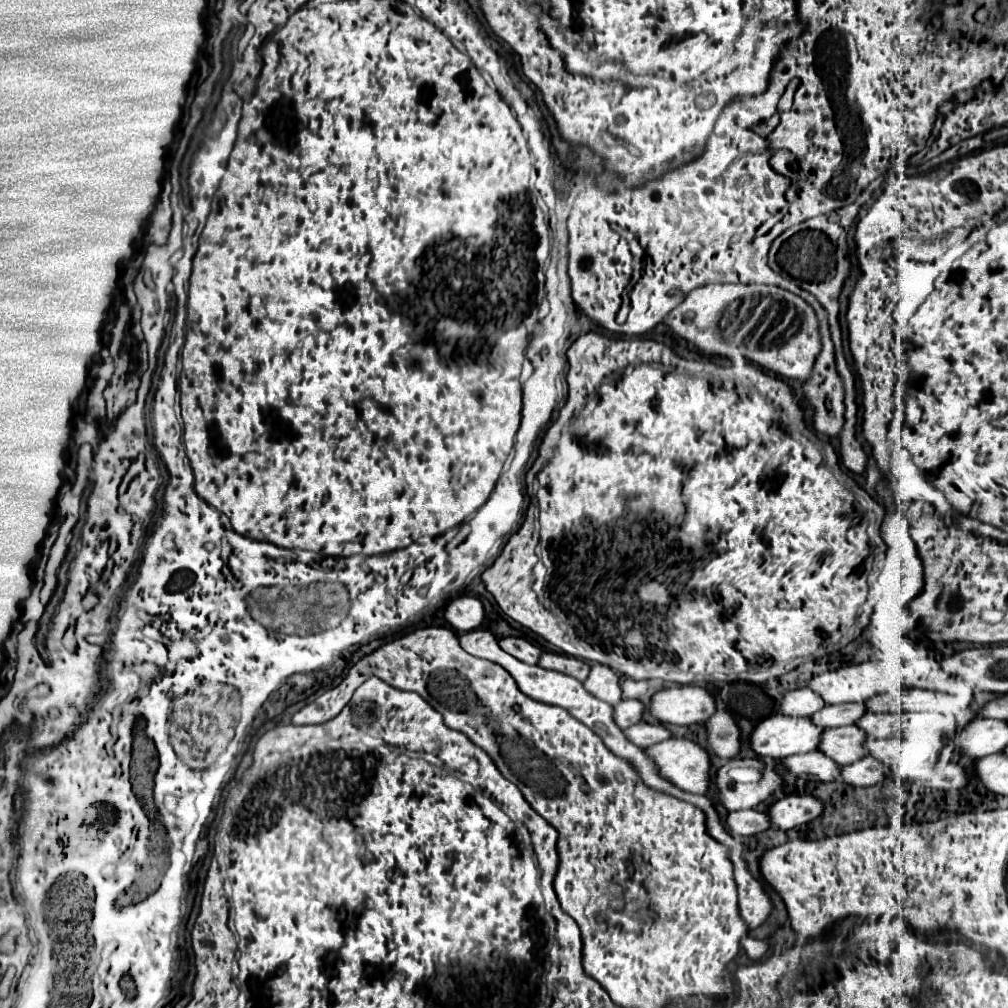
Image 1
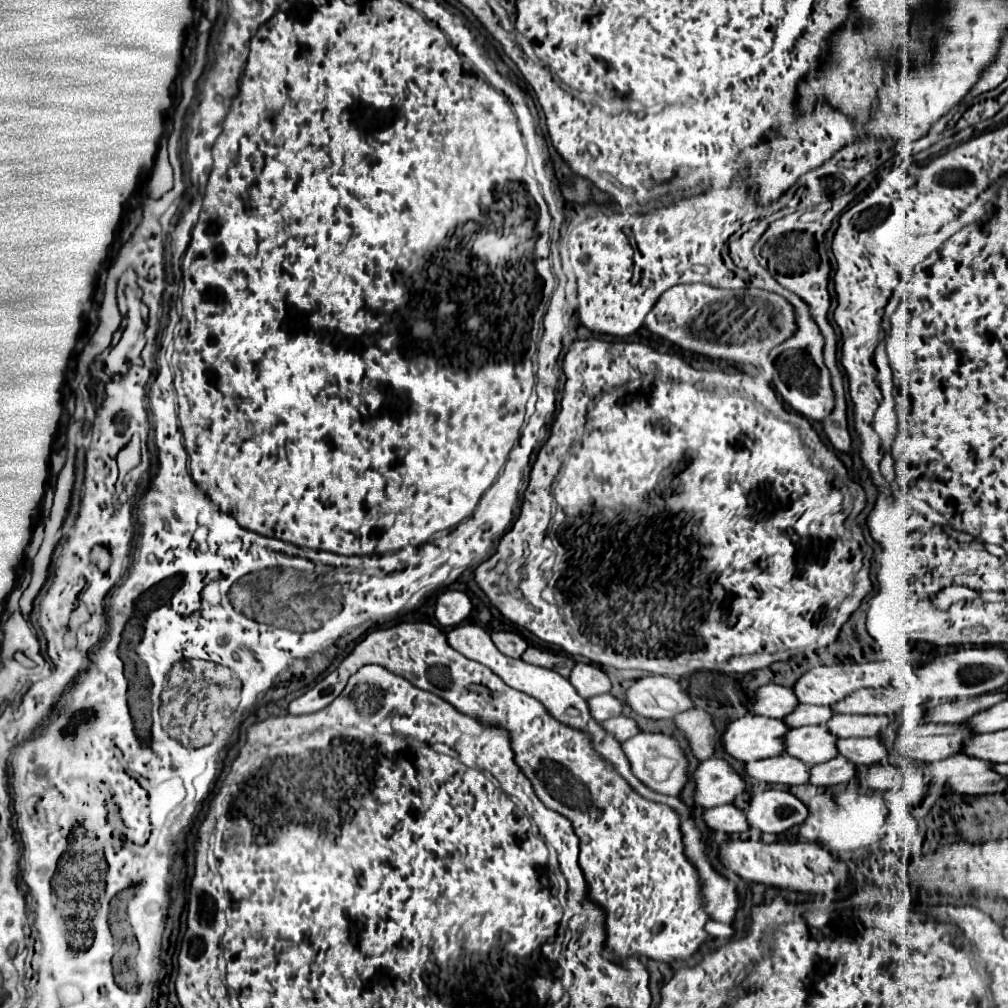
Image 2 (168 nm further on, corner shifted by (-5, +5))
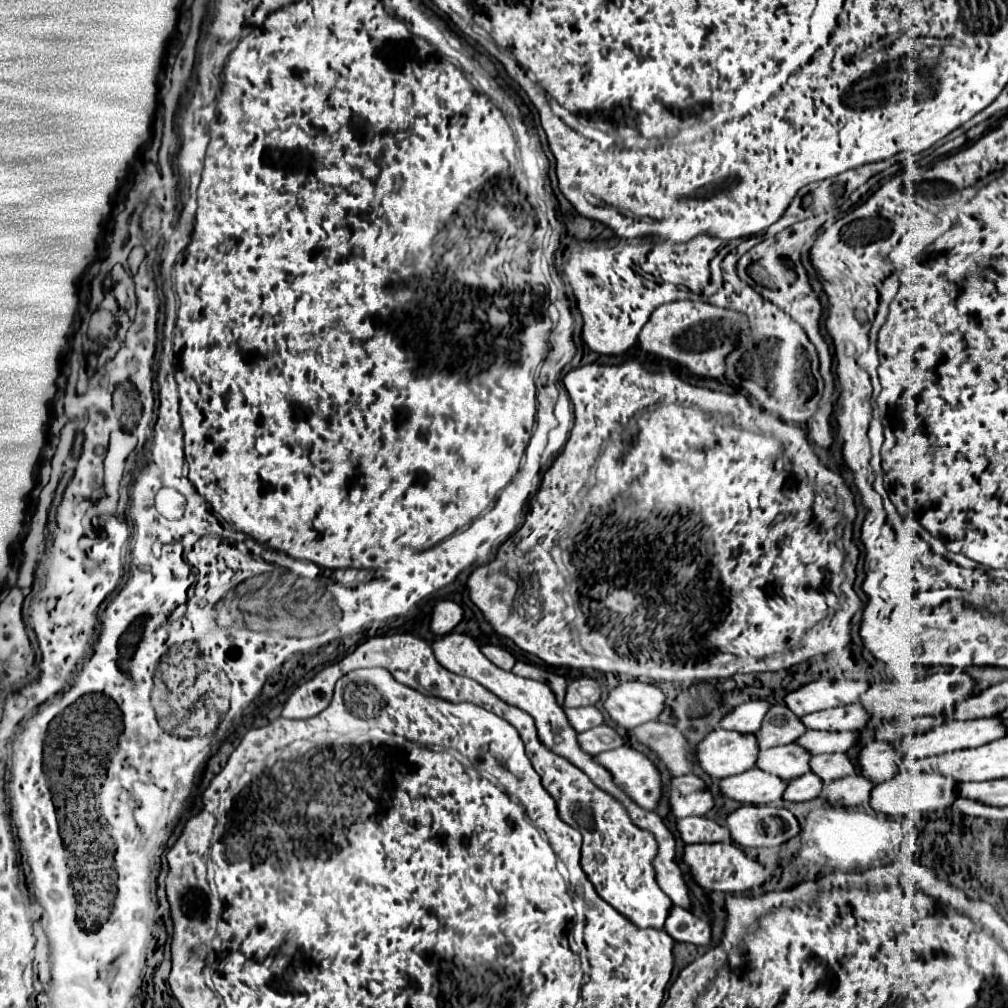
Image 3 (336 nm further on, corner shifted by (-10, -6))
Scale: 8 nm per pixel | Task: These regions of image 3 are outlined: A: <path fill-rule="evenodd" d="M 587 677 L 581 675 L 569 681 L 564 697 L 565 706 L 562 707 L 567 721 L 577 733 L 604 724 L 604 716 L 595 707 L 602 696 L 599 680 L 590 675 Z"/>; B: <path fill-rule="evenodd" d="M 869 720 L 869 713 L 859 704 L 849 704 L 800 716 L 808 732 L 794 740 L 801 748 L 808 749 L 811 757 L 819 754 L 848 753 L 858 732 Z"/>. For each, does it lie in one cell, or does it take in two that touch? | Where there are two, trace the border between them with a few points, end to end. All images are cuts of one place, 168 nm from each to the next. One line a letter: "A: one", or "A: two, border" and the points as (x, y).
A: two, border (594, 705), (579, 706), (565, 706)
B: two, border (808, 730), (832, 731), (855, 731)

